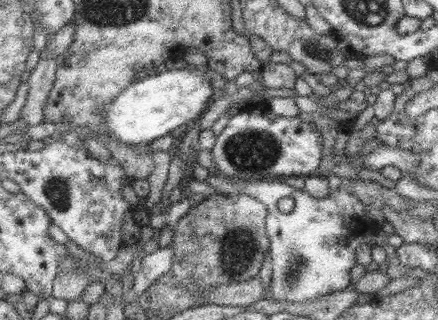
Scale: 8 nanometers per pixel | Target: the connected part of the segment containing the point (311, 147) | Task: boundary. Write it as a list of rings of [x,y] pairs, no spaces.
[[[265,101],[244,107],[228,119],[222,132],[216,136],[216,142],[209,150],[212,153],[212,171],[231,182],[316,174],[322,158],[322,136],[314,125],[300,121],[297,116],[272,114]]]

